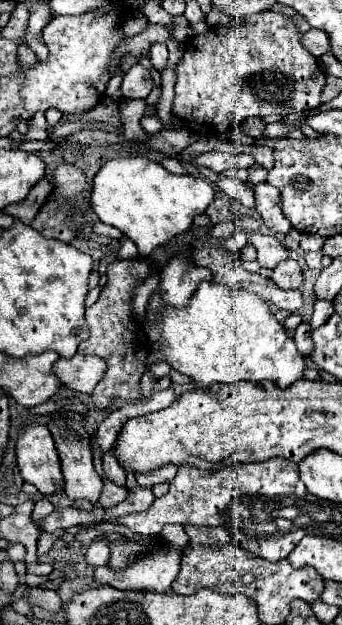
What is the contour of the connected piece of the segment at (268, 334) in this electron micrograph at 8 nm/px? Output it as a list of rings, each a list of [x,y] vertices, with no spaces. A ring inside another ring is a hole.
[[[201,281],[195,293],[191,295],[189,303],[181,309],[167,307],[161,301],[161,295],[153,291],[149,299],[149,307],[159,317],[155,321],[143,323],[145,333],[151,343],[159,345],[157,355],[171,363],[171,367],[183,375],[189,375],[197,387],[209,387],[215,383],[239,383],[239,381],[275,381],[281,387],[291,385],[293,381],[301,379],[305,369],[305,357],[297,351],[293,339],[287,339],[287,331],[271,313],[271,307],[265,299],[255,295],[253,291],[240,289],[229,291],[229,287]]]

